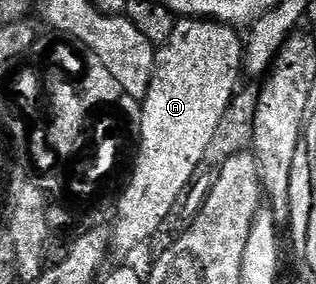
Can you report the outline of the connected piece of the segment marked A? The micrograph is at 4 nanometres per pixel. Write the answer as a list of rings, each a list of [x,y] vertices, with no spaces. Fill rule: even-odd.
[[[184,17],[177,22],[174,33],[170,33],[167,41],[157,50],[156,68],[150,81],[150,89],[142,101],[141,107],[144,108],[140,111],[140,148],[136,151],[136,164],[132,167],[132,176],[128,179],[128,188],[125,189],[124,196],[120,199],[120,208],[116,211],[116,228],[111,228],[110,231],[110,243],[115,250],[117,247],[120,251],[132,251],[139,243],[147,244],[151,240],[152,234],[158,229],[158,225],[162,225],[162,221],[166,221],[166,213],[170,213],[170,209],[174,209],[177,199],[188,190],[192,179],[196,176],[196,170],[204,161],[204,154],[206,153],[207,147],[210,146],[211,139],[214,138],[214,132],[218,130],[218,125],[230,105],[232,96],[238,90],[238,84],[236,82],[242,79],[244,43],[242,42],[242,35],[239,35],[236,31],[239,30],[235,26],[221,21],[213,21],[199,17]]]

